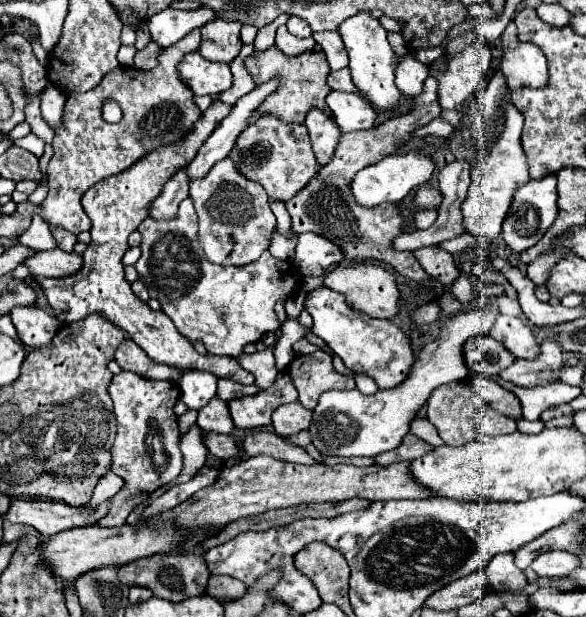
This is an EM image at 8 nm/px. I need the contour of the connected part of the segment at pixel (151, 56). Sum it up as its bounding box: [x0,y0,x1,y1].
[135,41,163,71]

